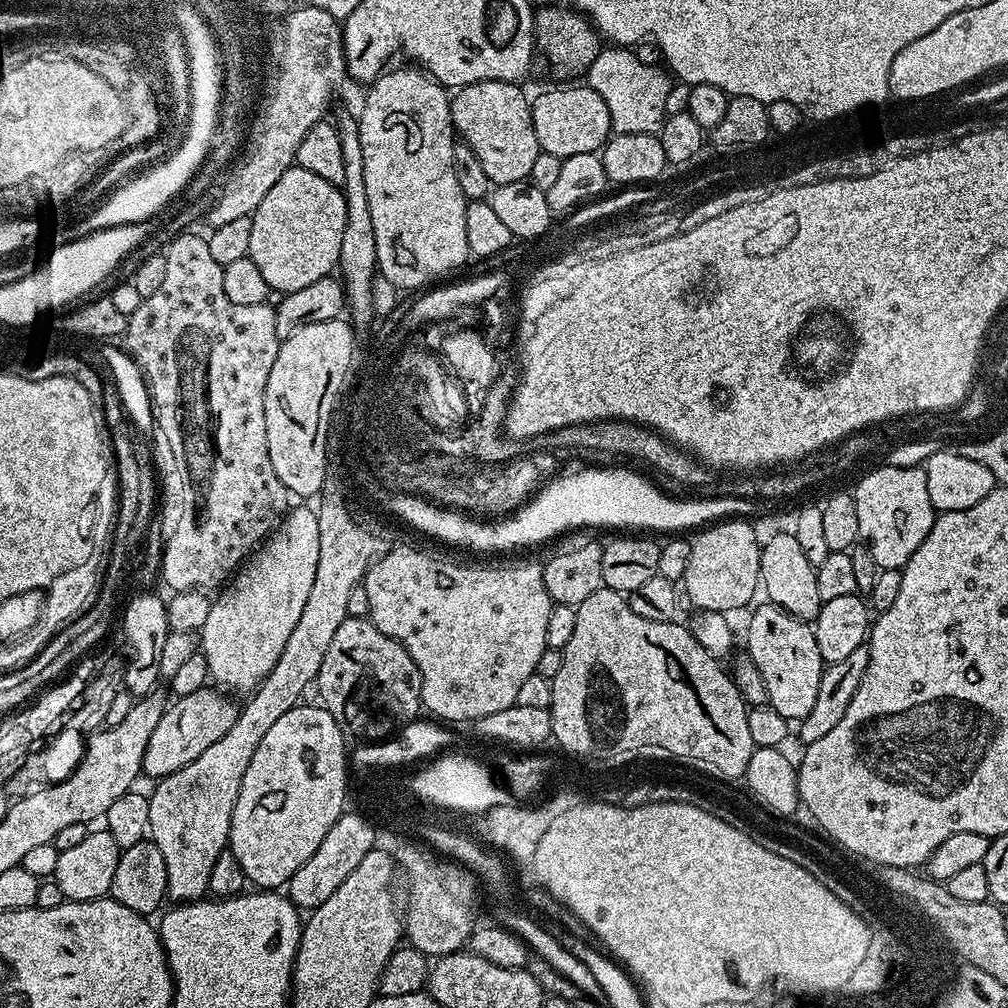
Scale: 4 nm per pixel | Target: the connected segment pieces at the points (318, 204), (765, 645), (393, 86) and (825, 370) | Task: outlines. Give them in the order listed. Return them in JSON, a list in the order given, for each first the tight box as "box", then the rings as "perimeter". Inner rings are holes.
[{"box":[248,166,346,294],"perimeter":[[[293,166],[270,186],[266,198],[252,213],[252,229],[250,230],[250,246],[248,257],[258,266],[262,278],[266,278],[269,289],[273,293],[283,294],[302,290],[302,286],[310,286],[310,282],[318,282],[318,278],[329,275],[340,263],[342,250],[342,230],[346,230],[346,202],[343,191],[337,185],[326,182],[326,178],[318,178],[318,174],[310,174],[310,170]]]},{"box":[746,602,825,722],"perimeter":[[[764,602],[761,608],[751,609],[752,617],[748,620],[748,644],[746,651],[758,666],[758,674],[762,674],[762,682],[766,682],[768,704],[775,712],[782,714],[782,718],[789,722],[799,722],[814,710],[814,701],[818,699],[818,682],[822,682],[825,670],[822,654],[818,654],[818,638],[813,625],[807,620],[800,620],[791,616],[786,610],[771,602]]]},{"box":[358,66,470,290],"perimeter":[[[392,66],[392,67],[389,67],[389,68],[388,68],[388,69],[387,69],[387,70],[385,70],[385,71],[383,71],[383,72],[381,72],[381,73],[380,73],[380,75],[379,75],[379,76],[377,76],[377,77],[376,77],[376,79],[375,79],[375,80],[373,80],[373,81],[371,81],[371,84],[370,84],[370,87],[369,87],[369,88],[372,88],[372,89],[370,89],[370,90],[369,90],[369,92],[368,92],[368,97],[366,97],[366,98],[365,98],[365,100],[364,100],[364,109],[362,109],[362,110],[361,110],[361,112],[358,112],[358,123],[359,123],[359,126],[360,126],[360,137],[361,137],[361,138],[362,138],[362,166],[366,166],[366,199],[367,199],[367,200],[369,200],[369,201],[370,201],[370,218],[371,218],[371,220],[372,220],[372,221],[373,221],[373,222],[374,222],[374,246],[375,246],[375,247],[376,247],[376,266],[377,266],[377,269],[378,269],[378,272],[379,272],[379,275],[380,275],[380,276],[381,276],[381,277],[383,277],[383,279],[386,279],[386,280],[388,280],[388,281],[389,281],[389,282],[390,282],[390,283],[392,283],[392,284],[393,284],[393,286],[395,286],[395,288],[397,288],[397,290],[404,290],[404,288],[420,288],[420,287],[421,287],[421,288],[420,288],[420,289],[423,289],[423,288],[424,288],[424,287],[425,287],[425,286],[428,286],[428,285],[431,285],[431,284],[432,284],[432,283],[433,283],[433,282],[436,282],[436,281],[439,281],[439,280],[440,280],[440,279],[441,279],[441,278],[444,278],[444,277],[440,277],[440,278],[439,278],[439,276],[444,276],[444,275],[446,275],[446,274],[447,274],[447,272],[452,272],[452,271],[454,271],[454,270],[455,270],[455,268],[460,268],[460,267],[462,267],[462,266],[463,266],[463,264],[464,264],[464,263],[466,263],[466,262],[467,262],[467,260],[470,260],[470,253],[469,253],[469,250],[468,250],[468,243],[467,243],[467,242],[466,242],[466,210],[467,210],[467,209],[468,209],[468,205],[469,205],[469,201],[467,201],[467,200],[465,200],[465,199],[464,199],[464,195],[463,195],[463,194],[462,194],[462,186],[458,186],[458,178],[454,178],[454,146],[455,146],[455,145],[456,145],[456,143],[457,143],[457,141],[456,141],[456,140],[455,140],[455,139],[454,139],[454,129],[453,129],[453,126],[452,126],[452,105],[451,105],[451,103],[450,103],[450,96],[449,96],[449,93],[448,93],[448,92],[447,92],[447,91],[446,91],[446,89],[445,89],[445,87],[444,87],[444,85],[442,85],[442,84],[440,84],[440,83],[439,83],[439,82],[437,82],[437,80],[436,80],[436,79],[434,79],[434,78],[433,78],[433,76],[430,76],[430,75],[428,75],[428,73],[427,73],[427,72],[425,72],[425,71],[423,71],[423,70],[421,70],[421,69],[420,69],[420,68],[419,68],[419,67],[416,67],[416,66],[407,66],[407,67],[408,67],[408,68],[395,68],[395,66]]]},{"box":[784,308,860,388],"perimeter":[[[812,308],[812,312],[804,312],[804,316],[800,316],[800,328],[796,328],[792,336],[788,336],[788,356],[784,356],[784,376],[800,380],[800,384],[808,384],[808,388],[824,388],[824,384],[836,384],[840,376],[848,376],[852,360],[856,360],[856,348],[860,348],[860,336],[856,336],[856,324],[848,320],[848,312],[840,312],[840,308]]]}]

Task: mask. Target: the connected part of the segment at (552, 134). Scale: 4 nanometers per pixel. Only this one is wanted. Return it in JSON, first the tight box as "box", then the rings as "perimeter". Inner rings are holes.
{"box":[532,88,613,158],"perimeter":[[[552,88],[541,96],[532,96],[532,121],[534,134],[541,152],[549,152],[561,158],[574,154],[599,153],[613,135],[610,110],[592,88]]]}

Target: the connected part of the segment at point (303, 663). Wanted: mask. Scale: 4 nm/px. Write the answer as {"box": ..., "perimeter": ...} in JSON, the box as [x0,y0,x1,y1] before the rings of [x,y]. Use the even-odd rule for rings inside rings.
{"box":[148,487,390,902],"perimeter":[[[327,487],[318,497],[320,508],[315,509],[318,518],[318,570],[314,570],[314,586],[310,586],[310,598],[306,598],[306,606],[302,606],[302,615],[298,617],[298,622],[294,625],[294,630],[290,634],[290,638],[286,638],[286,646],[282,646],[282,654],[278,658],[278,662],[274,662],[274,666],[269,670],[268,677],[257,686],[256,689],[247,697],[248,700],[242,704],[238,718],[234,722],[234,726],[230,726],[230,730],[226,734],[222,734],[222,738],[218,738],[218,742],[214,742],[214,746],[209,746],[207,750],[202,750],[202,754],[198,754],[198,758],[194,758],[194,762],[190,762],[186,766],[182,766],[182,770],[174,770],[174,774],[159,777],[155,781],[156,789],[150,792],[148,801],[150,802],[150,822],[148,823],[148,836],[158,846],[158,850],[162,850],[162,858],[166,861],[166,882],[168,883],[167,899],[172,902],[191,902],[199,900],[208,892],[208,883],[210,882],[210,870],[214,867],[214,861],[218,858],[218,854],[222,854],[229,847],[228,835],[232,829],[232,815],[234,814],[234,806],[238,802],[238,790],[242,790],[242,778],[246,778],[246,766],[250,766],[250,758],[254,758],[254,750],[258,750],[258,742],[262,742],[262,738],[270,730],[270,726],[274,726],[274,722],[278,722],[278,718],[282,718],[282,714],[286,714],[286,710],[296,707],[301,703],[303,694],[307,688],[311,689],[316,683],[316,675],[322,666],[322,658],[326,658],[326,650],[330,650],[330,641],[334,638],[334,634],[338,630],[338,626],[342,626],[342,622],[348,619],[347,603],[349,595],[353,589],[362,583],[364,576],[368,573],[368,567],[379,560],[385,552],[388,551],[390,544],[380,536],[375,536],[370,529],[364,525],[351,512],[345,511],[343,504],[340,504],[338,492],[333,488]]]}

